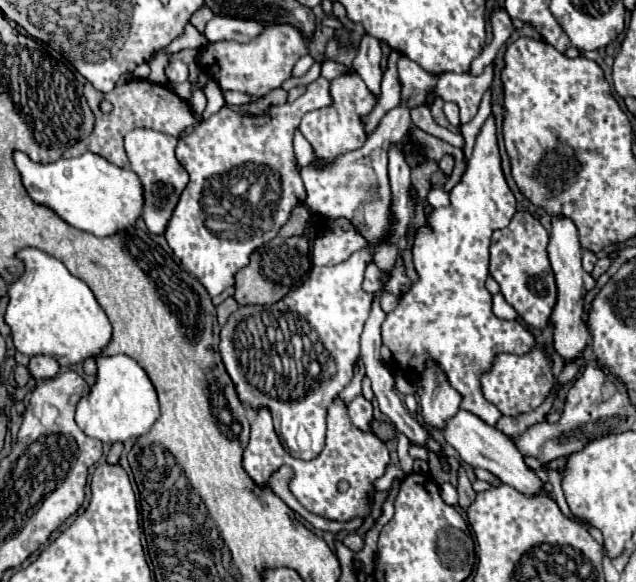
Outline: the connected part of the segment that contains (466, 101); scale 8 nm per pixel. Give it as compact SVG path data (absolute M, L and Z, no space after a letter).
M486 66L486 70L480 76L454 74L454 72L444 72L440 76L436 94L460 106L462 124L468 124L476 116L480 100L492 82L492 70L494 70L492 66Z

